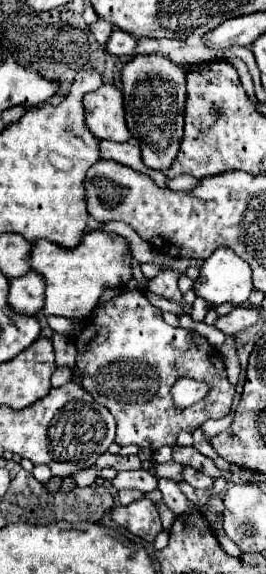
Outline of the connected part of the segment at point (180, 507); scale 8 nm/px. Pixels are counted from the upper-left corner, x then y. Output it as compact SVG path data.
M158 478L158 488L162 492L164 504L174 512L174 514L184 514L186 510L198 510L196 504L192 504L184 492L178 488L176 482L168 480L168 478Z

